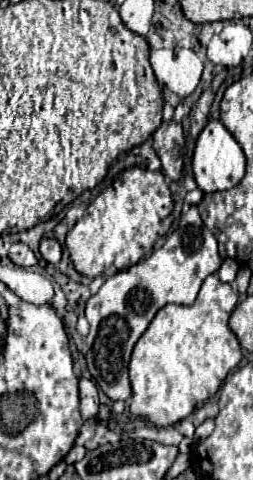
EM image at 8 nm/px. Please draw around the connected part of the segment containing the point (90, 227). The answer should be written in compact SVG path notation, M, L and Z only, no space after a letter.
M129 168L119 174L111 188L101 192L87 208L83 218L67 234L67 250L75 270L87 278L113 276L137 264L149 254L159 238L171 228L173 200L161 172Z

